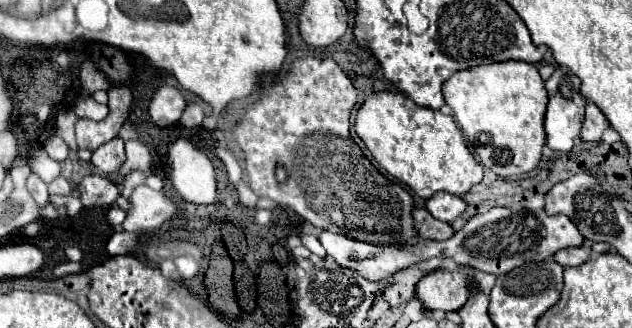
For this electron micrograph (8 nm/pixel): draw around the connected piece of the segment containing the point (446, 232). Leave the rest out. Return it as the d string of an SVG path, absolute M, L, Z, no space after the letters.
M425 207L423 209L415 209L413 217L415 217L415 225L417 225L417 231L419 231L419 237L423 237L423 239L443 241L443 239L453 237L453 233L455 233L455 229L449 223L435 219Z

